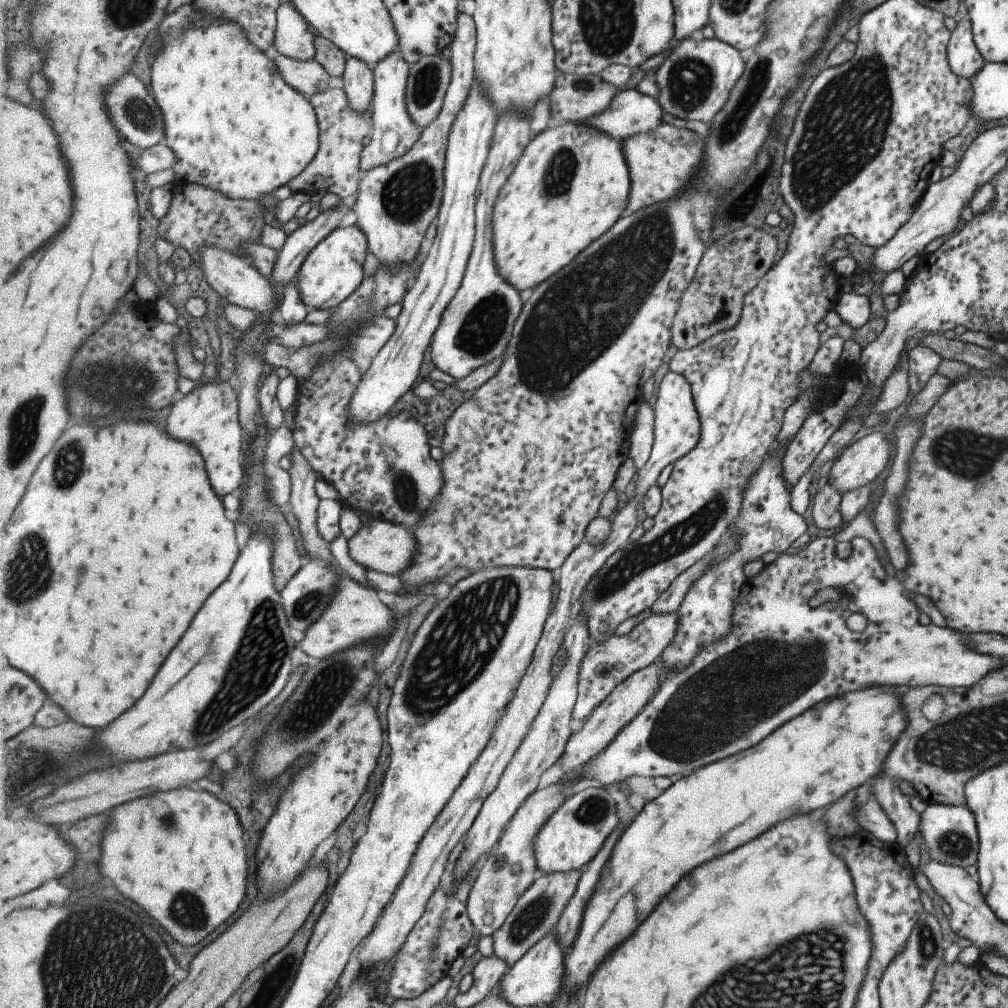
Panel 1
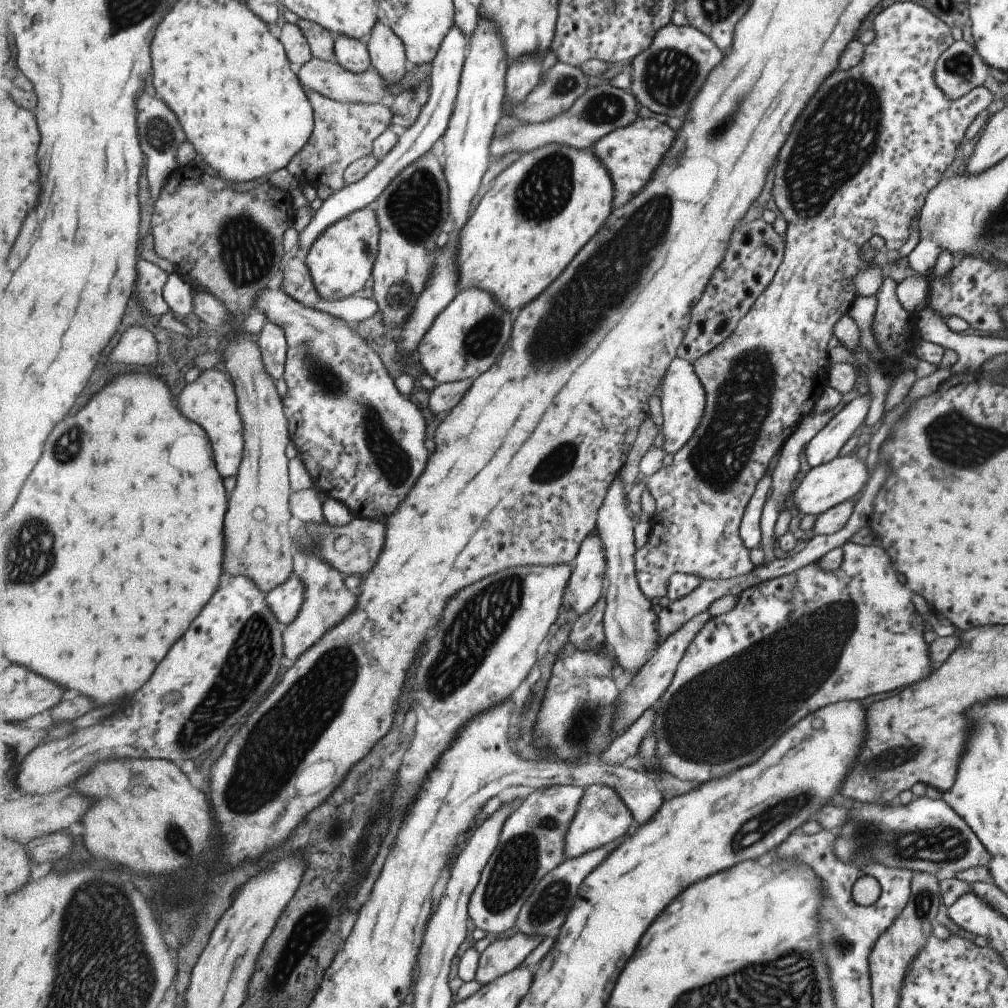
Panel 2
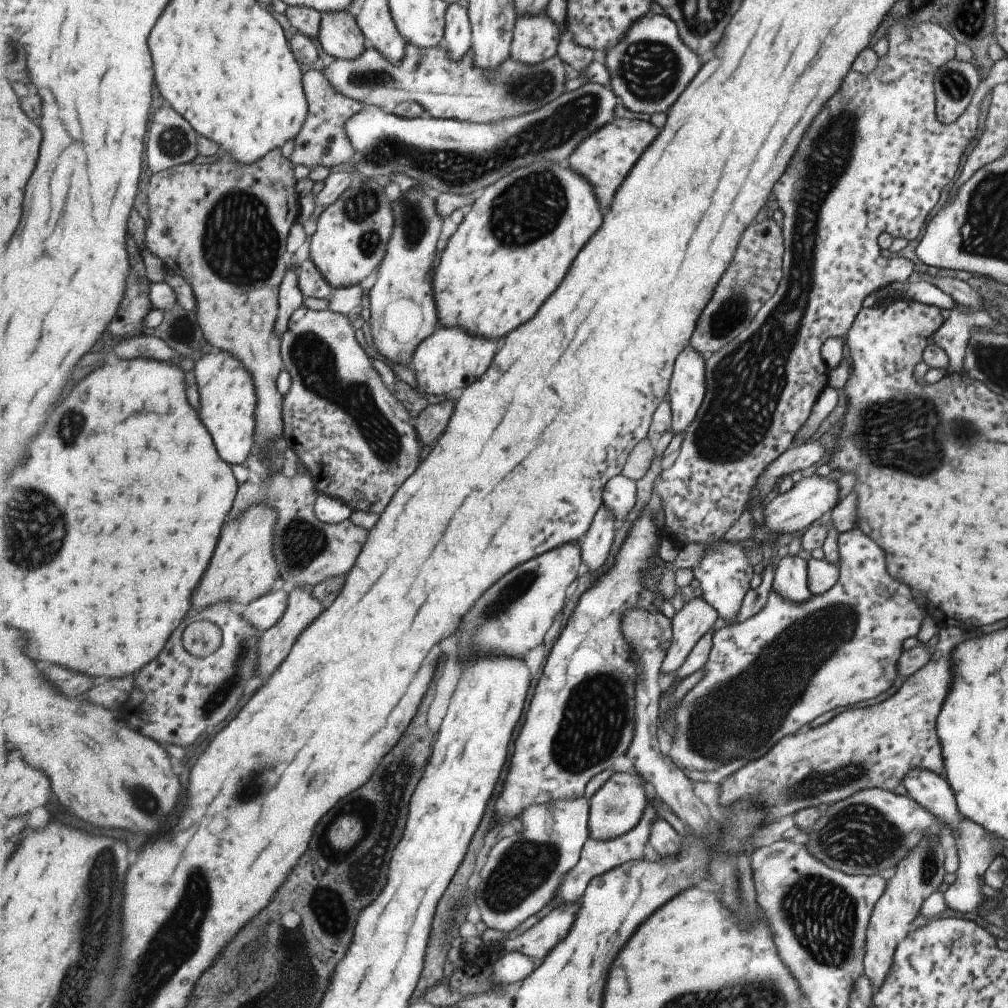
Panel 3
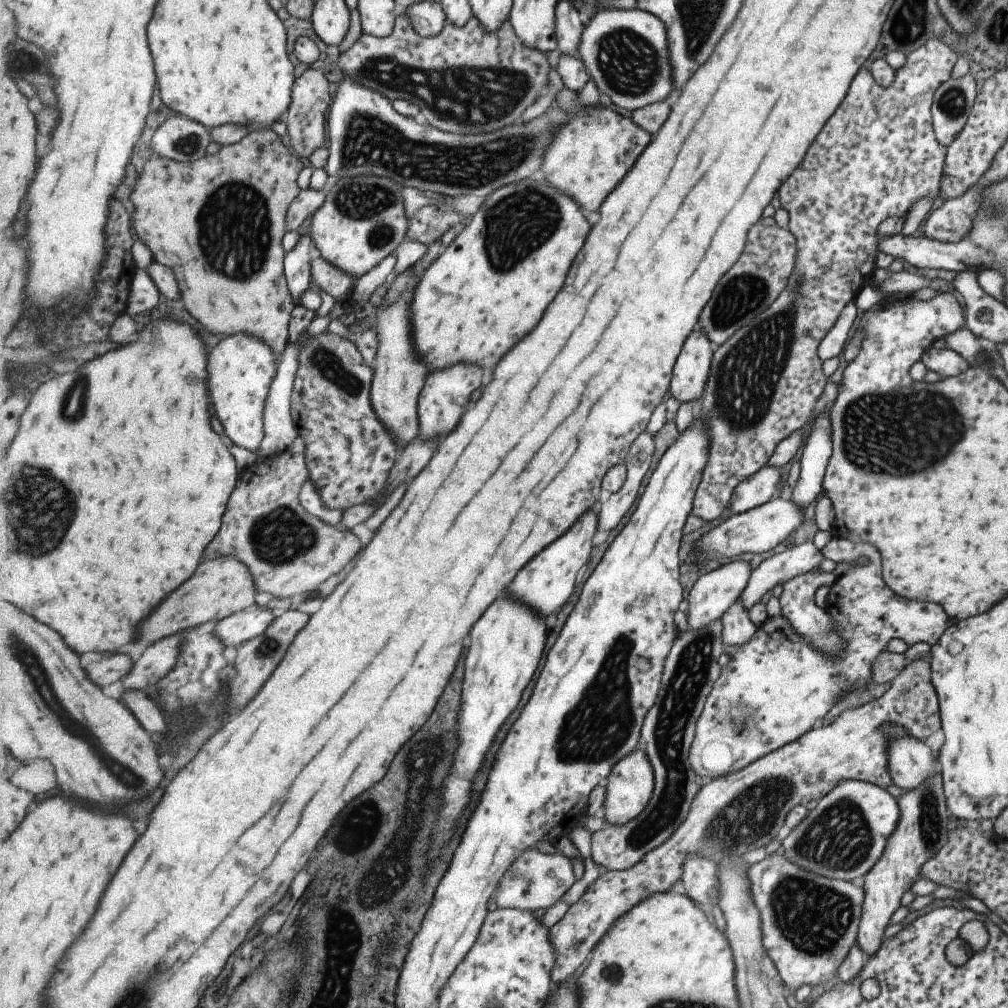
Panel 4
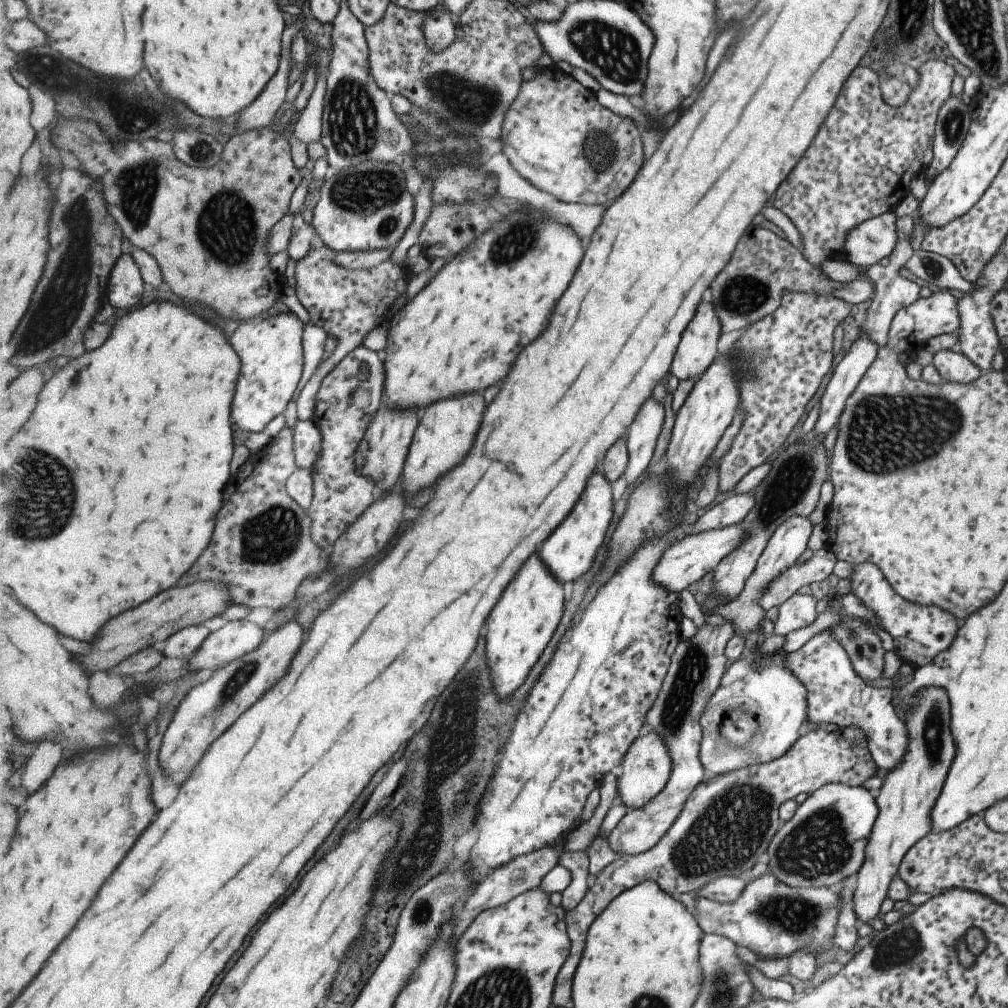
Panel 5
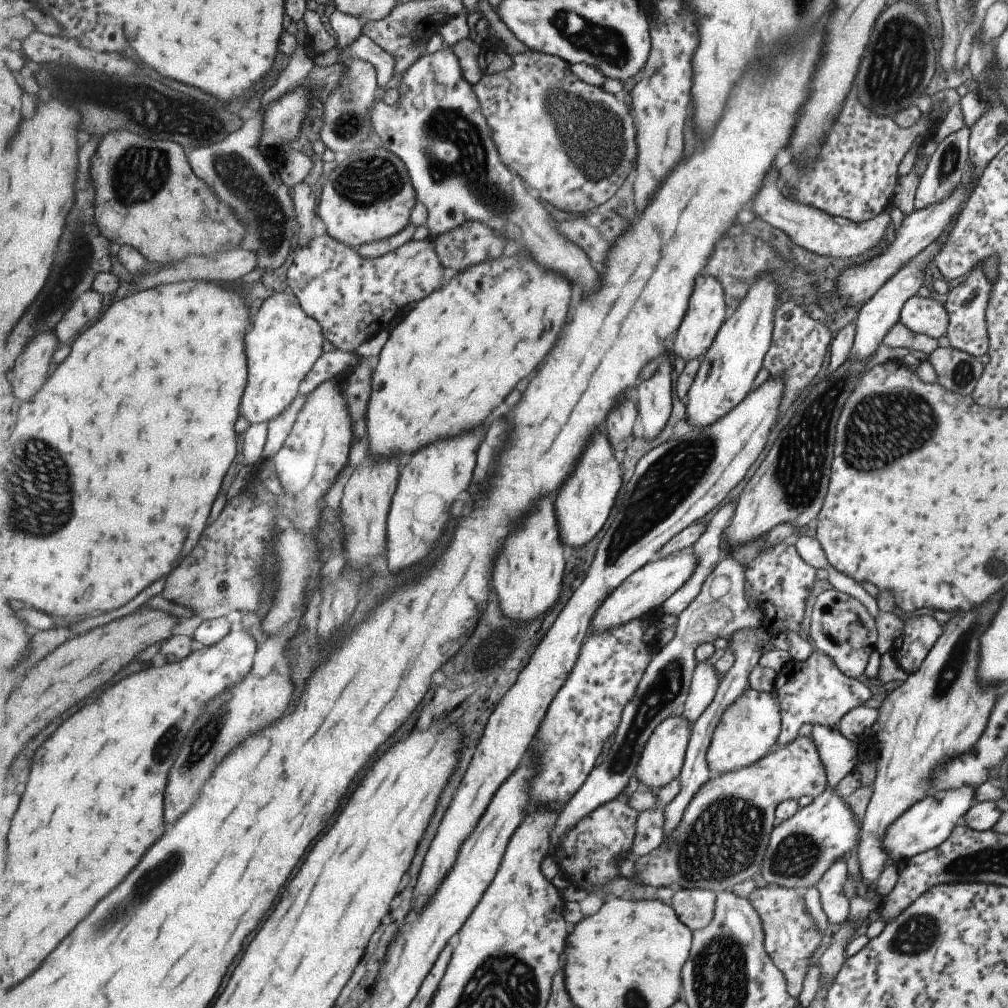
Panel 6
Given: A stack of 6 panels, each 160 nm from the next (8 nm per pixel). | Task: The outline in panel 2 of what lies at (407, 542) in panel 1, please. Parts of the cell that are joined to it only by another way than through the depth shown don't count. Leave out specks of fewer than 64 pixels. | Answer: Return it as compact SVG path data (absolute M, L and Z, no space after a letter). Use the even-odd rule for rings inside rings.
M355 516L349 524L342 527L334 527L328 523L303 523L293 538L296 542L296 550L299 548L301 551L308 550L314 555L319 555L328 565L331 565L331 568L337 569L343 576L359 575L363 578L381 556L381 550L385 544L385 530L383 520Z

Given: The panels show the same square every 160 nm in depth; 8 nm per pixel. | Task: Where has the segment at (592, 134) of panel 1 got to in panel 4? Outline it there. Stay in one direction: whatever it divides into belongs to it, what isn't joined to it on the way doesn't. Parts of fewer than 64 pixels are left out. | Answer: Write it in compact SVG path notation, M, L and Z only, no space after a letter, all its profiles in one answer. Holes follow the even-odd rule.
M539 175L501 187L485 199L483 206L454 242L451 242L442 252L442 255L424 272L424 275L420 278L419 289L416 290L415 305L412 306L412 318L415 322L412 324L412 330L416 333L413 333L412 336L416 337L416 350L424 356L424 361L428 363L428 374L429 372L445 370L449 366L455 366L455 364L461 364L461 362L477 364L485 370L493 370L503 360L503 356L517 342L521 342L529 332L533 332L537 328L537 324L543 320L545 310L555 300L555 296L561 292L561 288L567 280L567 274L573 266L573 260L581 252L581 248L583 248L583 244L585 244L585 240L591 232L591 226L585 218L585 210L576 199L555 188L555 185Z

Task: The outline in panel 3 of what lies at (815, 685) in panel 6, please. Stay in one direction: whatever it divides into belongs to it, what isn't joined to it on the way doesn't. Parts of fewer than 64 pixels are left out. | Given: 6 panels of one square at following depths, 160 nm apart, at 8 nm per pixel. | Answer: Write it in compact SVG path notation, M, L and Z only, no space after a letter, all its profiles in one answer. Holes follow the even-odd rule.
M781 554L774 564L770 590L790 603L808 601L811 594L807 584L807 562L797 555L785 557ZM911 769L901 779L905 787L906 795L912 798L919 806L929 811L940 826L950 835L950 839L958 854L957 877L953 884L942 892L942 899L947 907L955 912L977 912L976 908L984 903L985 896L979 893L977 887L983 881L981 875L991 861L999 855L1000 843L992 834L989 834L982 826L960 816L954 801L953 793L943 775L935 774L935 771L927 769Z

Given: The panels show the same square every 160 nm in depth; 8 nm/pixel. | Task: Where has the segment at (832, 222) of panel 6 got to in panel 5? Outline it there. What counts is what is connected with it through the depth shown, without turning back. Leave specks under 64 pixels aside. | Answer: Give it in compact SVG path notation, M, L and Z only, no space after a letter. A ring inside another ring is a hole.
M888 211L853 227L844 237L845 260L869 267L889 257L896 242L896 219L894 211Z

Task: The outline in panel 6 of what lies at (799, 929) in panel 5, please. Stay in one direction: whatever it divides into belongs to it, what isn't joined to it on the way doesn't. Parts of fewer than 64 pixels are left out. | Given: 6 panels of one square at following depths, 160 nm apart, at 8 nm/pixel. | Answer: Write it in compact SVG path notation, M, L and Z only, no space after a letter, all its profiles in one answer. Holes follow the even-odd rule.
M677 888L670 898L671 905L691 930L698 931L709 926L716 913L717 893L709 889Z

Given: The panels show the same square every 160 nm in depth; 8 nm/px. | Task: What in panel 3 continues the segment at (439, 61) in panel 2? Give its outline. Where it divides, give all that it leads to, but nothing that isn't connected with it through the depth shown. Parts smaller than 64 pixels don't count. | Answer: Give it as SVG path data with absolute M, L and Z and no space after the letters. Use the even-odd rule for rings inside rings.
M465 2L449 5L442 44L449 51L449 56L455 60L463 60L467 51L472 48L472 24Z

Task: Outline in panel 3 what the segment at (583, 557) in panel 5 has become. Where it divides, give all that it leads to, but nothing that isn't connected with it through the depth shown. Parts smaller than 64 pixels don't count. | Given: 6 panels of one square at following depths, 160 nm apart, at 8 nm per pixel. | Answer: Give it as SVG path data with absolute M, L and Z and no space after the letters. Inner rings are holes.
M575 541L558 546L541 558L533 558L501 578L501 582L489 588L477 606L473 606L459 630L463 660L485 652L525 658L529 650L543 644L547 632L555 624L555 616L565 606L569 587L578 577L583 562L580 542Z

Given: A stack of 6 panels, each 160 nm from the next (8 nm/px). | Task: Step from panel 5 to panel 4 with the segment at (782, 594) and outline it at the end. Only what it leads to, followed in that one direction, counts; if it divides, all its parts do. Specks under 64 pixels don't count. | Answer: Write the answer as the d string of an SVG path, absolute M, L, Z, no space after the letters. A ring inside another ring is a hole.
M805 542L765 559L753 570L748 588L740 596L744 599L744 607L747 611L751 610L757 602L764 601L770 595L776 584L783 586L793 577L819 568L823 558L822 552L813 543ZM724 616L713 621L708 628L687 629L676 638L672 652L669 653L665 663L662 687L657 697L656 705L653 706L644 722L642 738L646 742L646 751L650 756L656 770L656 789L647 809L639 817L624 825L611 825L597 831L592 838L593 858L607 870L625 870L633 868L641 862L652 850L658 848L674 835L674 832L686 821L693 799L697 796L702 785L697 782L699 775L692 767L690 750L696 737L698 720L703 714L707 699L715 688L715 683L720 679L722 666L719 658L726 652L724 644Z

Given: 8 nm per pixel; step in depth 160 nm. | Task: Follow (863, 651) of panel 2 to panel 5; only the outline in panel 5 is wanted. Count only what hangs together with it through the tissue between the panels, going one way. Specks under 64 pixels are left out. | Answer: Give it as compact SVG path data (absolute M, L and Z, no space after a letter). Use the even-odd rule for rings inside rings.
M862 563L853 566L849 581L849 593L873 610L884 630L891 636L893 652L901 660L901 664L905 662L915 670L927 664L936 654L946 651L954 639L959 622L955 622L952 614L945 614L945 611L932 604L917 605L900 598L873 564ZM746 653L737 662L729 664L722 678L720 689L709 701L702 716L704 737L700 748L700 759L708 776L716 777L733 771L766 763L785 754L797 740L803 714L807 716L807 691L799 679L788 670L787 658L781 655L763 658L761 670L751 670L752 653ZM731 720L753 722L755 736L747 744L729 742L723 734L723 726Z

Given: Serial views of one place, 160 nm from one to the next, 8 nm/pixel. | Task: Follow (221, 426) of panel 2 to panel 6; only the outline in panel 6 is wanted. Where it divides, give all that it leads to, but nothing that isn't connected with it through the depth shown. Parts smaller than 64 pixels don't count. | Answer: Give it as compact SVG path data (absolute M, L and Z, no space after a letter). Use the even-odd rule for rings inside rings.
M290 289L273 294L261 306L253 326L246 336L248 351L248 385L242 400L241 415L245 415L252 424L267 423L277 414L281 414L299 393L299 384L313 370L315 362L323 354L324 327L301 306L300 298Z

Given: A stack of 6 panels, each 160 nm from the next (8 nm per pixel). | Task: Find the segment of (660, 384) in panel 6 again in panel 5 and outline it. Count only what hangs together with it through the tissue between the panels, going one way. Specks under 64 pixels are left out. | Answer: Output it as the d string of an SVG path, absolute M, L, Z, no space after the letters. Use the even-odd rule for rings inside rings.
M655 393L645 402L645 410L637 414L637 422L633 422L629 432L630 464L625 473L625 485L639 480L649 468L665 421L666 408Z

